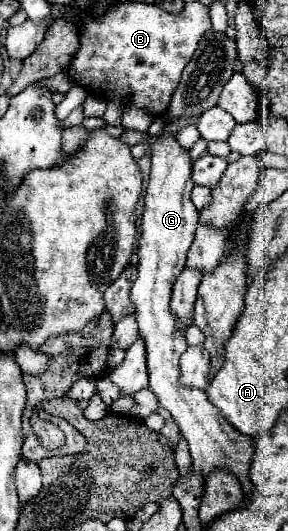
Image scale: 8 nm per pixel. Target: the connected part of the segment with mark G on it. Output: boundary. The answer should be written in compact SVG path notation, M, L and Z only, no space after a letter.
M166 136L152 146L152 170L144 198L142 236L138 240L138 278L130 290L130 300L136 308L134 318L138 322L138 334L146 346L146 364L150 374L150 390L156 394L160 406L164 406L178 424L192 454L192 470L204 480L214 470L228 470L234 474L246 494L252 494L250 464L254 460L254 438L238 434L224 416L208 402L202 390L182 390L178 386L178 358L186 352L188 342L180 328L178 316L170 310L170 294L178 274L184 270L186 252L194 238L194 226L198 224L198 210L192 204L192 162L188 150L180 148L176 138Z

